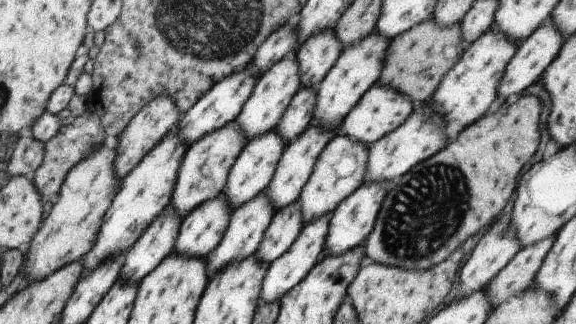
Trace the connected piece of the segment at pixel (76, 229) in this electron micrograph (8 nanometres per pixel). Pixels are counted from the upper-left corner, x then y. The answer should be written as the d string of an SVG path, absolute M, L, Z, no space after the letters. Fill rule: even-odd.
M101 144L93 153L78 161L64 177L58 199L40 228L30 239L24 282L40 280L66 263L81 258L95 243L103 214L118 192L120 181L114 176L116 149Z

